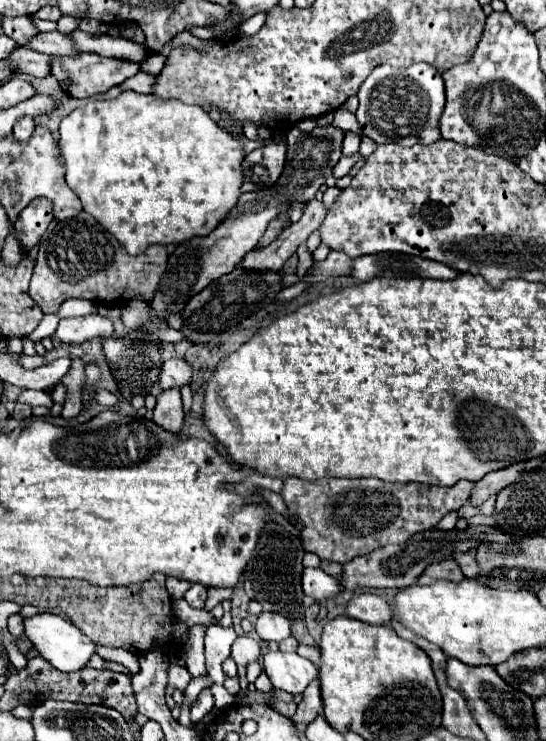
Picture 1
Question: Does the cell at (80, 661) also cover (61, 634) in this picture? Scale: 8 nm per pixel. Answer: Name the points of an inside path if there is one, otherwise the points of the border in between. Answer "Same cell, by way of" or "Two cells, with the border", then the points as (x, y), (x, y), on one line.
Same cell, by way of (69, 647)

